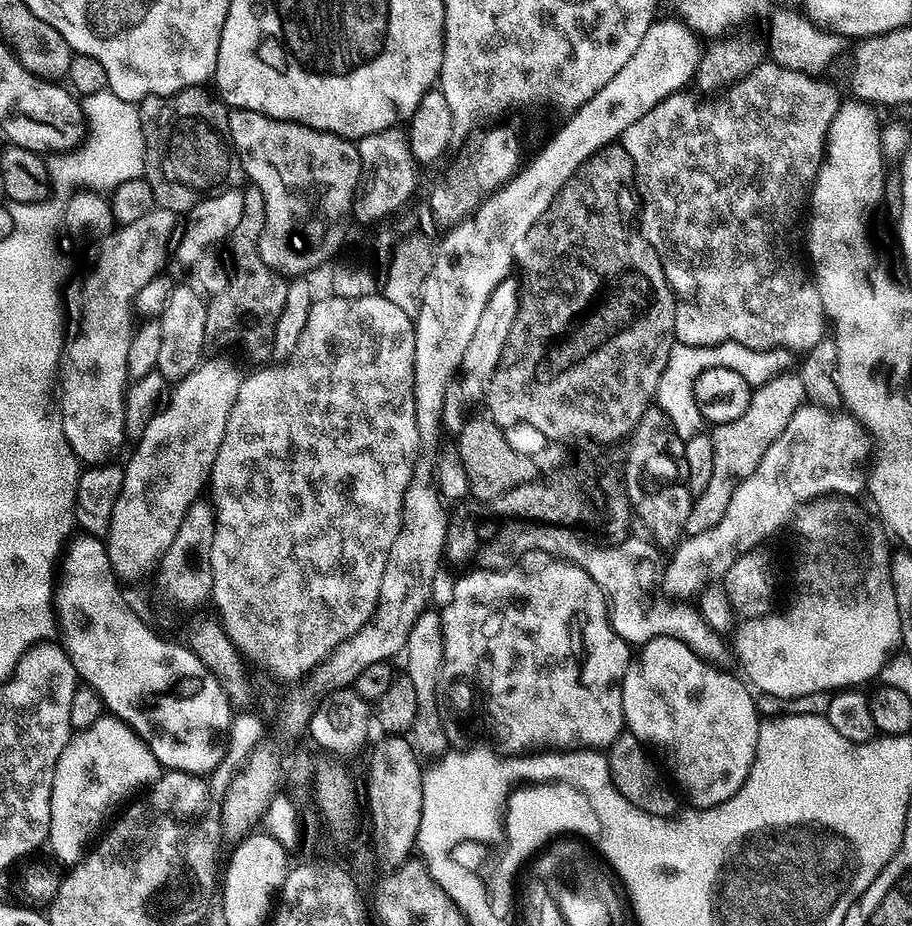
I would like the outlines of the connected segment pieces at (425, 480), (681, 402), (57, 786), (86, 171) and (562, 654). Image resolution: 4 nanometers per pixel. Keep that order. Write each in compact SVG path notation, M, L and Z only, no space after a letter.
M422 454L416 459L410 486L406 486L400 533L388 552L386 570L382 574L380 597L374 614L362 626L362 630L355 632L349 640L343 640L328 655L328 659L319 665L318 676L330 678L330 686L334 686L338 678L344 678L349 686L355 685L358 674L362 674L366 666L383 660L391 661L392 656L399 657L410 638L414 622L418 622L420 615L429 611L428 599L432 596L432 583L436 580L440 559L444 560L446 556L444 543L450 517L440 499L442 493L434 483L433 461L428 461L427 455Z
M727 340L724 344L715 344L709 348L691 348L678 342L672 348L670 358L666 362L666 370L662 370L662 378L658 378L655 407L665 413L678 439L689 440L700 436L702 432L702 417L695 398L695 385L696 379L703 372L711 368L729 368L742 374L748 384L759 386L787 369L788 359L790 353L786 348L751 348L734 340Z
M105 714L85 732L73 735L56 763L50 794L50 830L46 844L56 855L55 863L79 864L93 841L105 831L108 815L131 801L139 788L144 790L155 784L161 775L158 758L154 758L140 736L117 716Z
M111 90L83 97L82 107L87 127L91 135L92 132L96 135L96 141L92 148L67 153L68 180L76 184L72 186L111 190L122 182L141 179L144 174L144 139L139 107L133 101L118 98Z
M549 559L549 564L541 566L537 572L527 572L520 566L497 570L468 572L452 588L448 605L440 612L442 634L444 635L444 661L440 671L440 681L436 691L436 701L440 707L440 717L449 737L456 738L464 720L476 719L497 740L499 751L504 754L528 754L533 750L575 750L591 748L607 750L625 731L624 707L622 706L622 685L624 675L633 659L634 652L626 641L613 630L608 617L608 604L602 590L588 571L577 564L569 564L565 559Z

